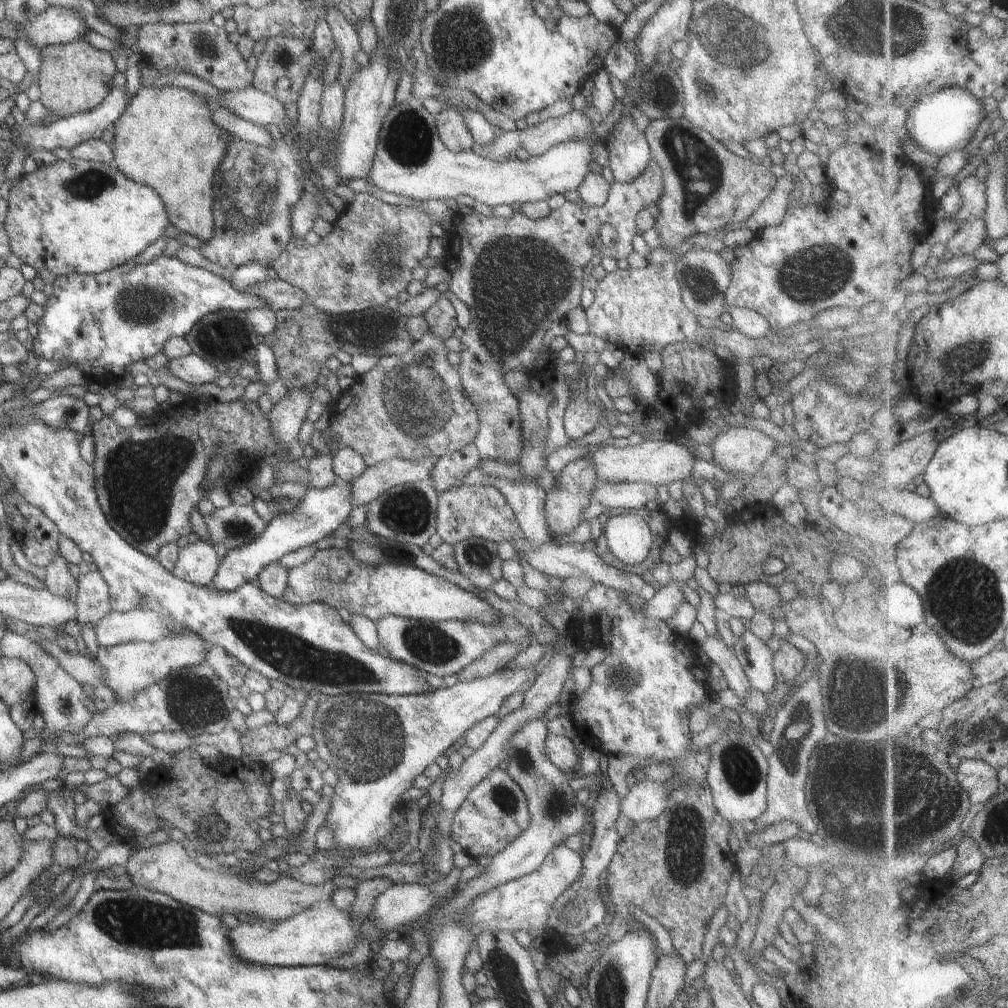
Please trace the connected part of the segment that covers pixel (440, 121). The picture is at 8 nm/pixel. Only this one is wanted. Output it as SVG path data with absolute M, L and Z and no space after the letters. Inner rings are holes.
M455 107L435 110L433 116L437 136L446 150L457 153L471 149L474 144L471 134Z

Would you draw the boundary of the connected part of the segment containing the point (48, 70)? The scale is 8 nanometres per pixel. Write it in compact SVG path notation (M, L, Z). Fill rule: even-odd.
M85 38L45 46L41 48L40 56L37 86L41 95L38 102L58 118L77 112L88 112L100 104L113 87L111 78L116 68L110 54L103 50L95 50Z

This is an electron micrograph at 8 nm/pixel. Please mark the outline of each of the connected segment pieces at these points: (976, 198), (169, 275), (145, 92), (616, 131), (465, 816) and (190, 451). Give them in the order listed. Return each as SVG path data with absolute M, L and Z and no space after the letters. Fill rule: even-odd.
M968 170L960 178L959 188L963 194L963 208L955 216L957 221L973 220L973 218L985 218L988 195L987 195L987 182L982 182L977 179L974 172Z
M155 256L151 262L137 266L129 260L101 273L69 272L57 276L46 293L43 314L36 323L33 360L63 362L65 367L77 368L88 381L101 385L124 376L127 364L162 352L165 341L187 334L209 312L269 308L249 292L249 286L235 288L229 278L183 264L171 256Z
M141 87L111 126L113 166L129 180L153 188L173 228L199 241L210 240L215 230L213 182L231 140L229 132L213 124L212 111L203 95L185 88Z
M621 112L619 120L604 138L604 149L608 156L607 167L614 182L619 184L627 184L637 178L651 160L643 133L636 128L630 114L625 112Z
M499 768L489 770L471 791L451 818L449 839L459 844L462 851L478 859L491 857L501 848L505 848L515 836L519 836L529 824L525 796L519 786Z
M209 398L209 403L199 401L191 404L191 408L183 410L181 414L167 414L167 416L153 416L153 418L139 417L131 428L119 428L113 424L109 415L93 421L91 434L95 443L95 458L91 462L94 473L94 490L97 504L109 528L125 543L138 552L149 557L155 557L161 546L175 542L186 536L192 530L190 527L190 510L205 497L206 491L215 485L230 492L238 480L250 478L256 472L259 461L275 455L275 438L269 428L269 420L261 414L255 401L233 400L233 402L217 402ZM215 454L225 455L225 469L222 476L209 480L205 488L201 488L201 480L207 474L209 458Z

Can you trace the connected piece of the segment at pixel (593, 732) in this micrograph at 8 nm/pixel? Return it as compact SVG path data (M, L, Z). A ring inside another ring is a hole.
M594 583L583 594L579 602L577 617L582 621L591 621L594 624L598 614L606 614L611 620L609 628L609 644L606 644L605 658L595 664L590 673L590 682L581 698L573 697L567 711L569 718L579 733L582 733L588 744L593 745L606 756L627 754L638 758L647 759L647 766L653 764L671 763L675 760L686 760L686 755L691 752L689 743L689 712L688 707L695 705L699 708L705 700L710 700L707 687L699 684L692 675L693 650L689 650L687 640L677 640L674 632L669 630L659 619L641 618L635 612L623 592L609 590L601 584Z

